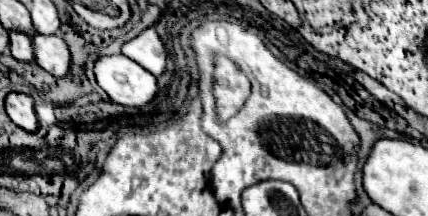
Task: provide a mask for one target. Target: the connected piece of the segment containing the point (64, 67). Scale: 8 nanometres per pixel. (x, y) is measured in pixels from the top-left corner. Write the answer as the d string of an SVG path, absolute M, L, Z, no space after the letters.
M37 34L37 36L33 36L33 46L35 46L37 64L43 70L47 70L49 74L53 74L57 78L65 78L69 74L71 52L59 34L55 34L55 36Z

